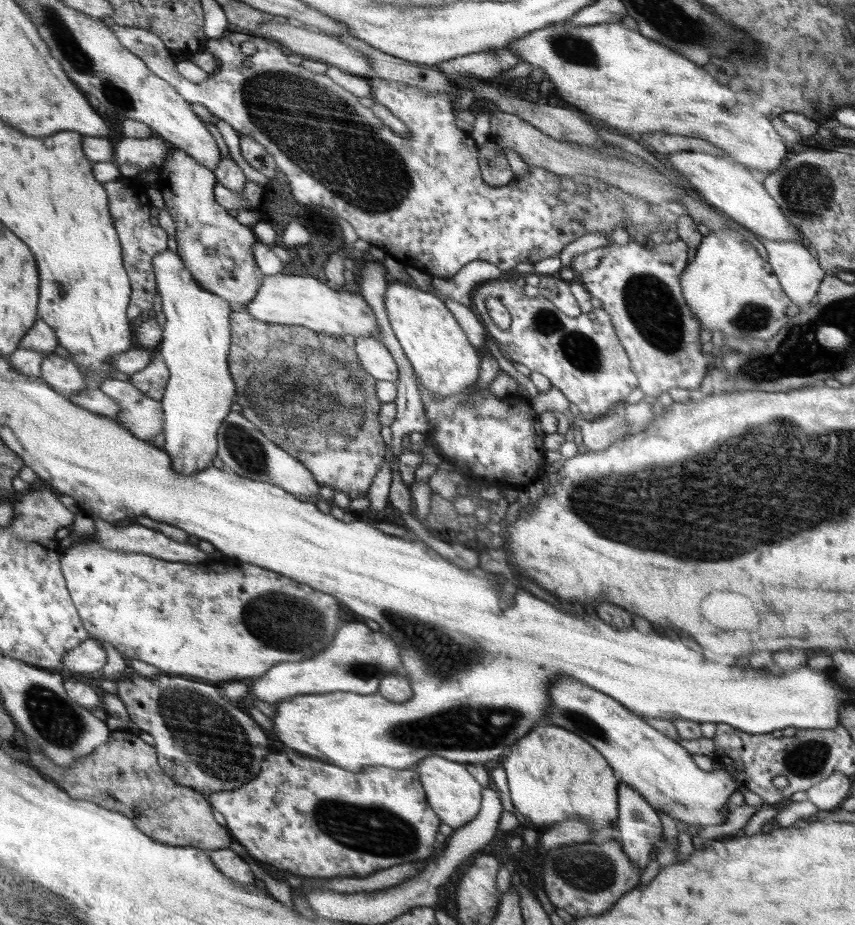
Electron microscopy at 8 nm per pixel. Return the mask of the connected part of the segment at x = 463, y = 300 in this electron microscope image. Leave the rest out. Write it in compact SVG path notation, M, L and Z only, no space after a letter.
M484 260L473 261L459 270L454 277L432 277L432 294L445 301L453 298L460 304L471 307L473 292L483 283L496 280L501 270Z

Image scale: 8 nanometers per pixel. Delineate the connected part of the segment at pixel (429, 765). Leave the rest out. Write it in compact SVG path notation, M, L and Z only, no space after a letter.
M432 755L423 758L416 767L423 786L426 787L428 798L432 798L432 806L436 806L435 813L440 814L440 818L444 818L444 824L458 829L478 816L481 809L480 784L474 780L472 774L468 774L468 770L462 764Z

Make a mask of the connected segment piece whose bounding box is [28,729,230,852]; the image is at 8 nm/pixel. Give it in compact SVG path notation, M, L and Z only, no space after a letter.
M124 729L112 732L104 745L93 750L94 754L80 758L82 762L76 762L78 766L56 766L36 744L28 746L28 756L32 766L44 770L52 782L60 782L72 798L84 798L88 802L98 802L107 810L128 814L128 818L156 842L170 846L196 846L207 852L230 848L229 830L212 818L213 809L208 800L204 800L205 796L194 792L192 787L176 783L156 762L157 750L154 748L147 738Z

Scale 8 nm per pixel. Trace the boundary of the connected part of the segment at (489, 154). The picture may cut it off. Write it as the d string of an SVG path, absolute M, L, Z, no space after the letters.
M494 142L484 143L480 147L478 162L480 162L482 178L488 187L508 185L516 177L506 160L505 151Z

